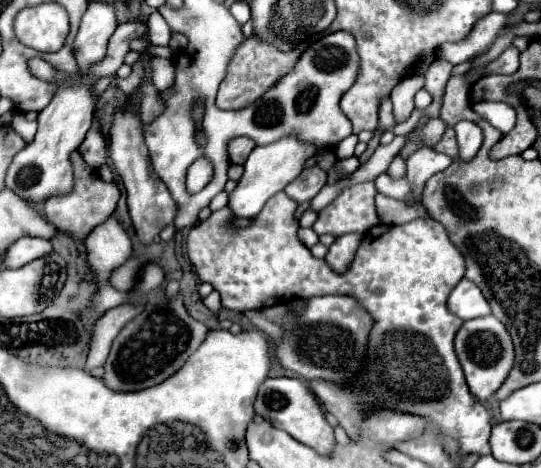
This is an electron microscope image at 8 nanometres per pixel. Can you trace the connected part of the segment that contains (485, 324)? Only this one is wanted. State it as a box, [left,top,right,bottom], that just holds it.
[454,314,514,400]

